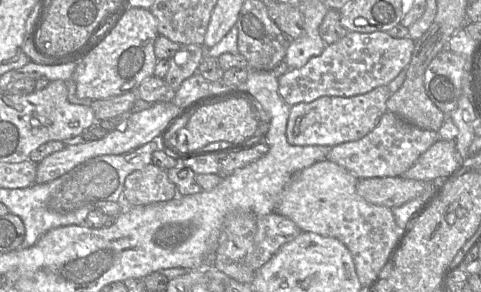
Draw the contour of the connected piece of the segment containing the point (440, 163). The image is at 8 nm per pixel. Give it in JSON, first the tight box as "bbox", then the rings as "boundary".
{"bbox":[402,139,461,183],"boundary":[[[440,139],[422,153],[402,176],[424,182],[443,183],[461,163],[455,140]]]}

